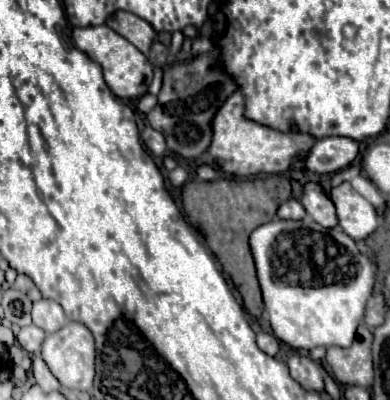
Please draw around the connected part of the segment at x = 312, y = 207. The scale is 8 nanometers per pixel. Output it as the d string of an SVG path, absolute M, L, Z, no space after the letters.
M306 184L304 196L302 196L302 206L312 216L312 220L316 220L320 226L324 226L324 228L338 226L338 216L336 216L334 204L318 184Z

